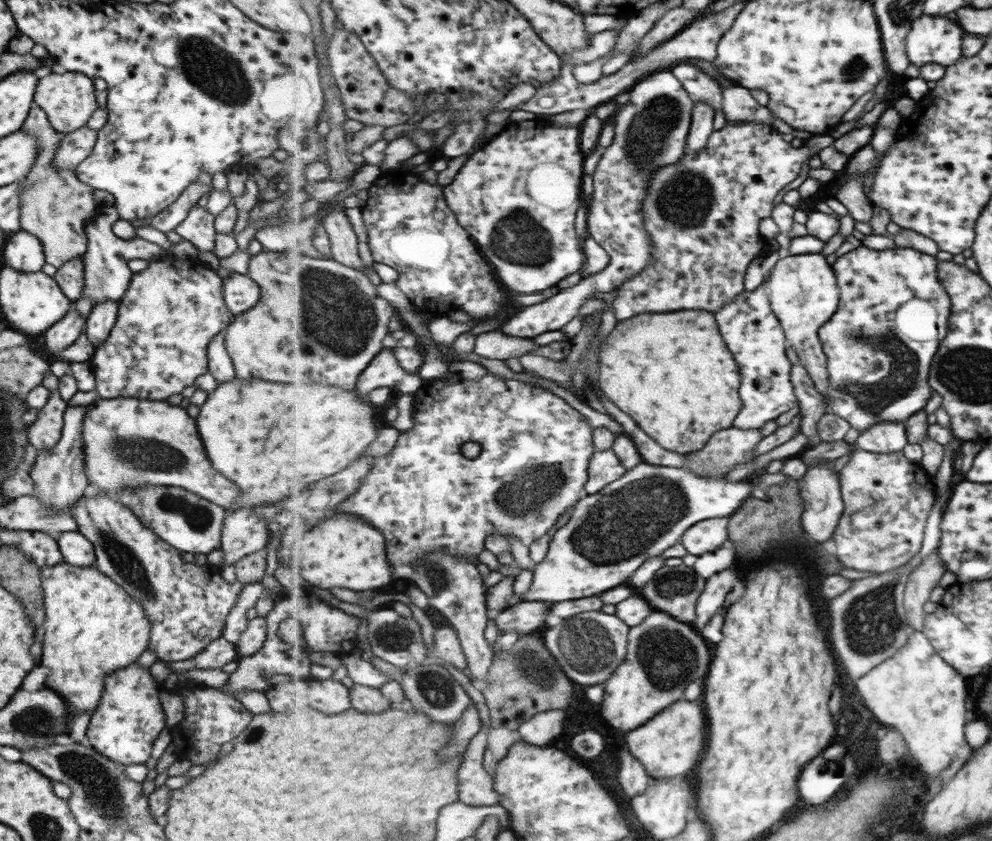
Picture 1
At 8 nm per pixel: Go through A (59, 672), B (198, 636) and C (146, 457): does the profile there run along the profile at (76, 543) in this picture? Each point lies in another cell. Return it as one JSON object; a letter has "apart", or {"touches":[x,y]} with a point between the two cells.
{"A":{"touches":[76,565]},"B":{"touches":[90,543]},"C":"apart"}

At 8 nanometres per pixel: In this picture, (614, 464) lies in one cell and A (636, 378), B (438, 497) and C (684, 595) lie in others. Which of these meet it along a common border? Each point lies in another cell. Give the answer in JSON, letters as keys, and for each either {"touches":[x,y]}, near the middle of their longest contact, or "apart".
{"A":"apart","B":{"touches":[588,470]},"C":"apart"}

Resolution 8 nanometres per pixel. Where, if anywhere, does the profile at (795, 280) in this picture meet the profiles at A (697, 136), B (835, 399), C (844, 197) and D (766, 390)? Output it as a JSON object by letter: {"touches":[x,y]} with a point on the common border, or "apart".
{"A":"apart","B":{"touches":[824,324]},"C":"apart","D":{"touches":[775,313]}}

